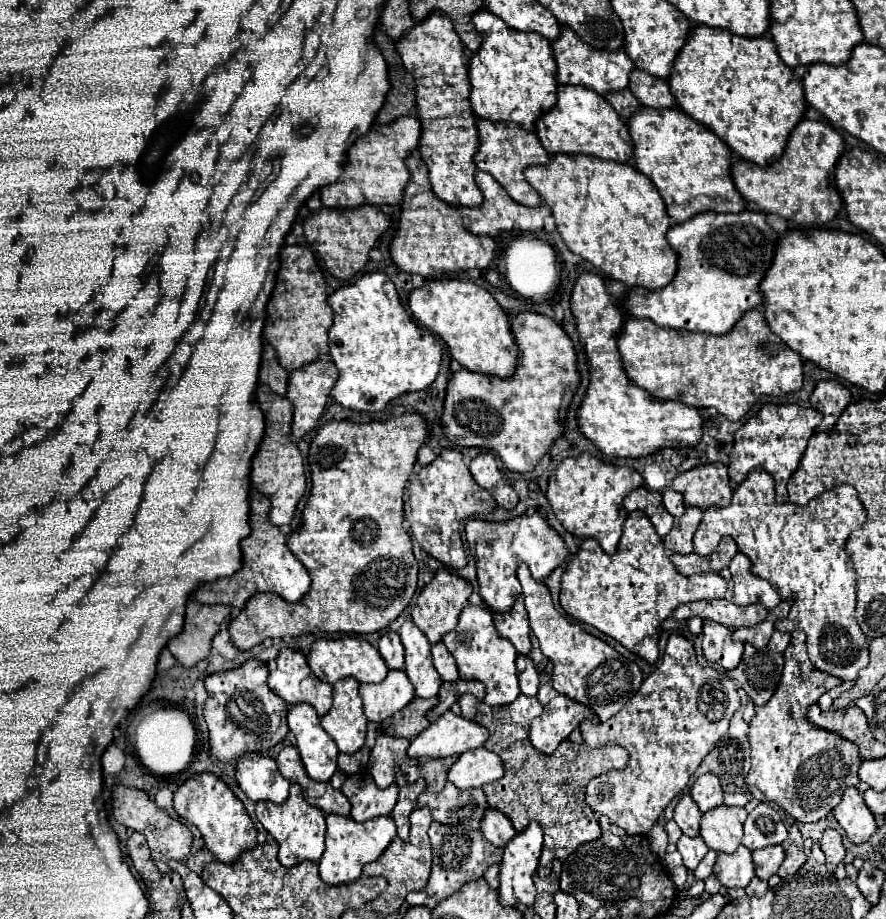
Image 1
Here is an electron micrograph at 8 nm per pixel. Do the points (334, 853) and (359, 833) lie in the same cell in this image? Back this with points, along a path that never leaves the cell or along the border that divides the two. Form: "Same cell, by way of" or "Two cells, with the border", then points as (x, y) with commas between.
Same cell, by way of (347, 842)

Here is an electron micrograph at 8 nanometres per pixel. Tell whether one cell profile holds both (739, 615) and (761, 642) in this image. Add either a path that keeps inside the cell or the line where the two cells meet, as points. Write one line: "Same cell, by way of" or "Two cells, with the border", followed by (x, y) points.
Two cells, with the border (733, 630), (742, 627), (756, 626), (757, 624), (760, 624), (761, 622), (764, 622), (766, 619), (769, 618)

